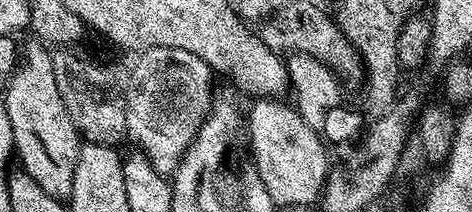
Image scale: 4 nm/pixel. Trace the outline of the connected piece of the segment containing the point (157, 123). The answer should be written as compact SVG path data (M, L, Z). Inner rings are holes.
M154 46L139 52L135 65L129 70L127 93L127 136L133 139L139 150L151 160L161 175L168 177L175 172L186 149L194 141L197 129L211 110L214 99L210 77L211 67L204 59L189 50L174 49L172 46Z

